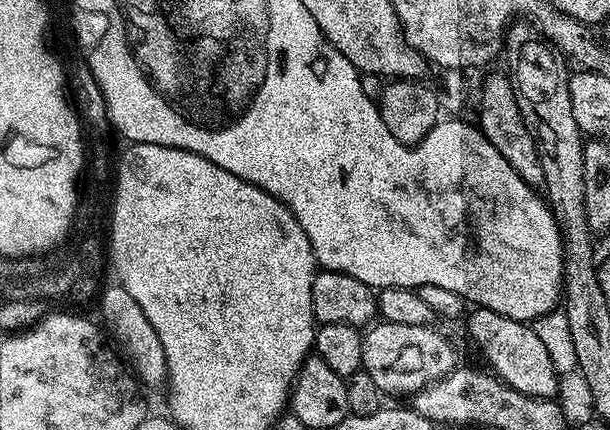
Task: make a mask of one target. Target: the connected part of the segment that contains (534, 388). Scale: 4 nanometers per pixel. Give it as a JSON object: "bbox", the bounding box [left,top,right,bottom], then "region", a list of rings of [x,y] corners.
{"bbox":[465,307,560,399],"region":[[[474,307],[465,314],[465,325],[471,343],[478,348],[479,355],[490,364],[487,365],[489,372],[499,381],[536,399],[554,399],[559,396],[557,393],[560,375],[556,367],[552,367],[552,358],[533,324],[508,319],[508,315],[500,315],[491,309]]]}

